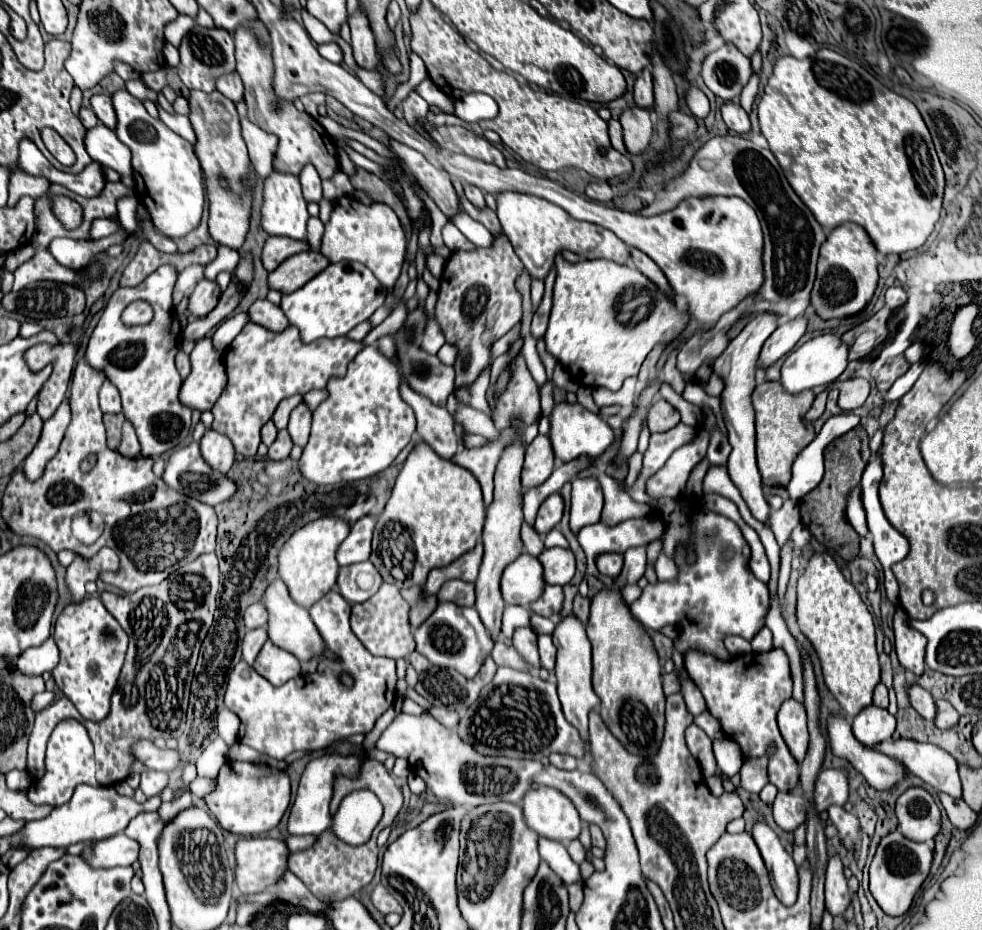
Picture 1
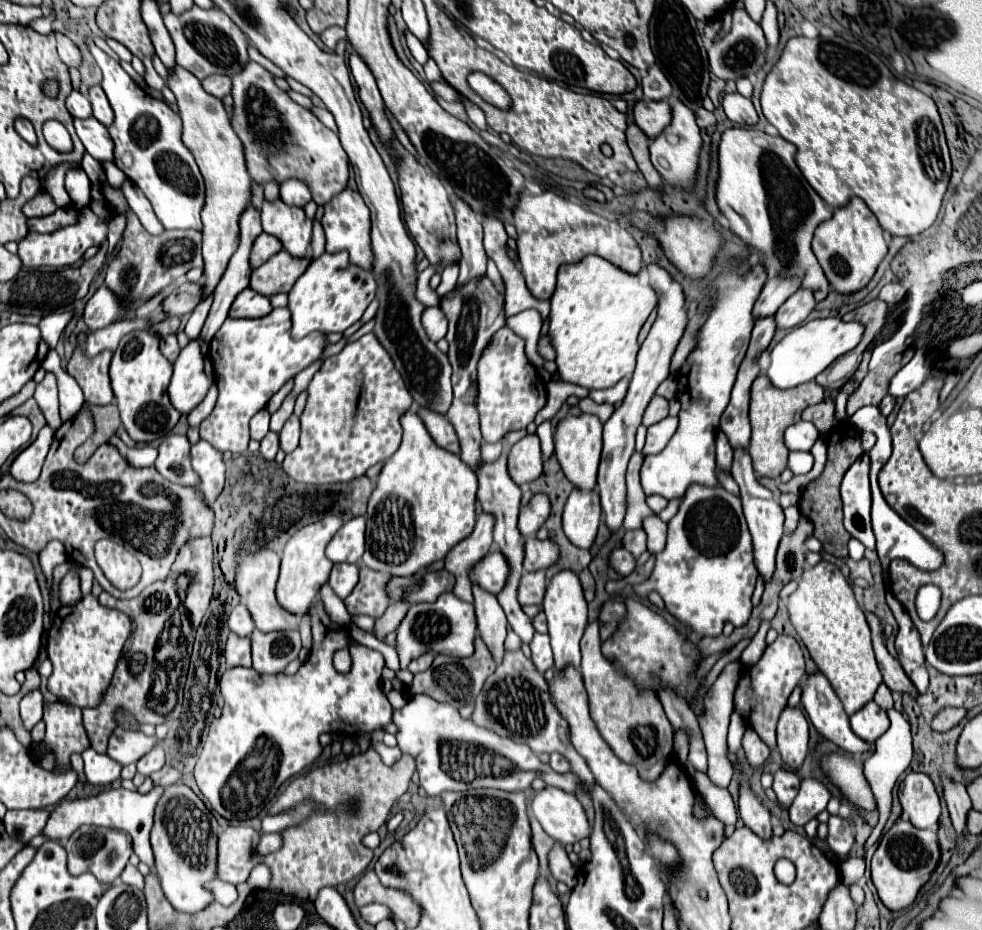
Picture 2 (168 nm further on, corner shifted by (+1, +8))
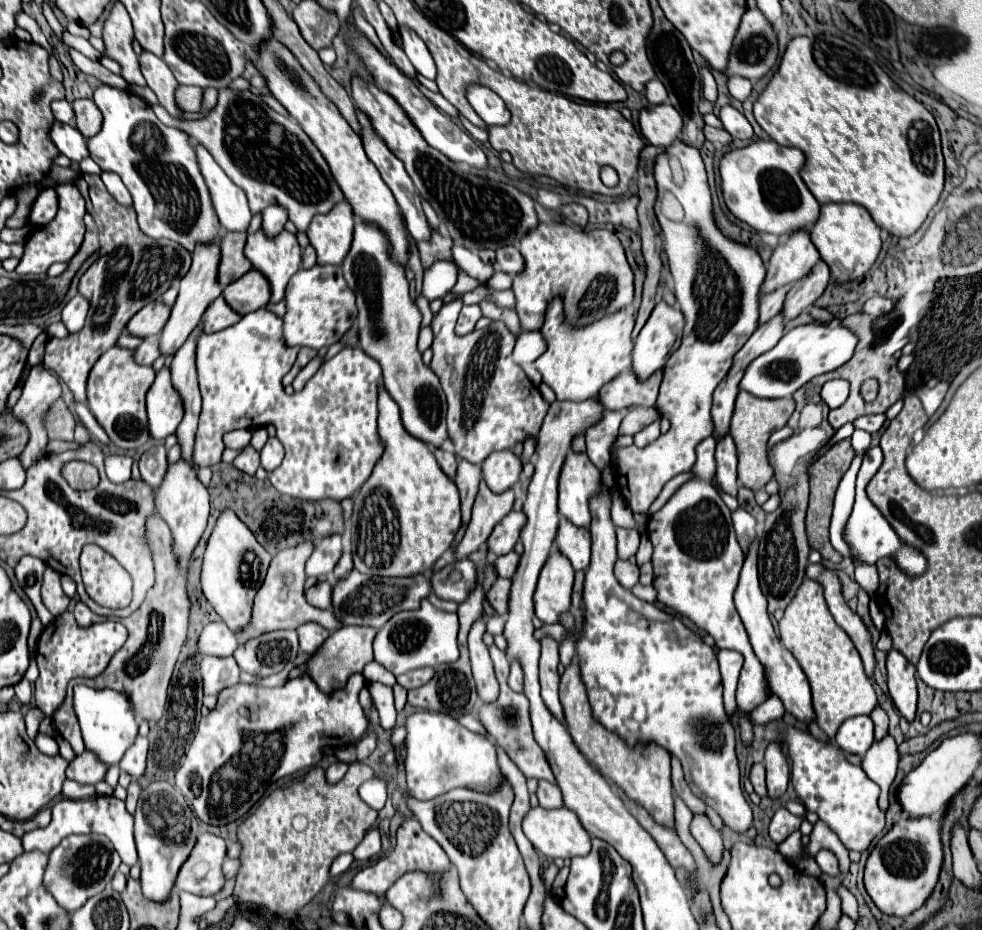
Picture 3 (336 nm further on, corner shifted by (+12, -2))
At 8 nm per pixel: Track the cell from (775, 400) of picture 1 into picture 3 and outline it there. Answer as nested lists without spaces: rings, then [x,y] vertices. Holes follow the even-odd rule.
[[[744,390],[738,394],[732,424],[730,424],[730,434],[736,442],[739,488],[746,487],[756,492],[770,482],[770,478],[774,476],[774,470],[772,470],[772,464],[768,460],[768,446],[766,444],[768,444],[768,438],[774,430],[780,430],[782,426],[786,426],[794,408],[796,408],[796,402],[792,398],[762,400],[762,398],[756,398],[756,396],[752,396],[750,392],[744,392]]]

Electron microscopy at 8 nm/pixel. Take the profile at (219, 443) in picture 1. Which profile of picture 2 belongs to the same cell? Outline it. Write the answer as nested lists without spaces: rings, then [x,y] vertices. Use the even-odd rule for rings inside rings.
[[[199,440],[195,446],[191,446],[191,466],[199,476],[199,484],[195,488],[203,494],[205,506],[213,506],[225,482],[225,464],[221,452],[217,452],[209,442]]]

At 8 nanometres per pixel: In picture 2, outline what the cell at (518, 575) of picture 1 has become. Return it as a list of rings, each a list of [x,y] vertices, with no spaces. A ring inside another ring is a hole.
[[[493,550],[471,568],[469,582],[481,586],[483,590],[487,590],[491,594],[497,594],[505,586],[507,572],[509,572],[509,568],[507,568],[505,556],[497,550]]]

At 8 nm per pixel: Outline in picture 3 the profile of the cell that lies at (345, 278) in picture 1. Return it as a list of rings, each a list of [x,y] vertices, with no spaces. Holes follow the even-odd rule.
[[[314,266],[310,270],[298,270],[286,288],[286,314],[284,314],[284,340],[288,346],[308,346],[314,350],[320,350],[324,346],[332,346],[334,342],[342,340],[348,328],[354,326],[358,308],[356,308],[356,296],[354,292],[346,286],[346,280],[342,276],[340,266]]]

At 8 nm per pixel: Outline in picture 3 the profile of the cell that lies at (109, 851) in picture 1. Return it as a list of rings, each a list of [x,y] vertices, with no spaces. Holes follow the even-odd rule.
[[[86,834],[86,836],[66,836],[58,848],[50,852],[48,868],[44,874],[44,884],[48,892],[60,902],[62,908],[68,908],[68,912],[76,912],[90,896],[100,894],[110,880],[114,878],[116,870],[120,866],[120,856],[112,848],[110,840],[100,834]]]

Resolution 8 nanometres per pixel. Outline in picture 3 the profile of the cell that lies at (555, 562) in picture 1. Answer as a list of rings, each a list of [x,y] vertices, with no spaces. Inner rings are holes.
[[[514,550],[496,558],[496,574],[500,578],[512,578],[516,568],[518,568],[518,562],[520,562],[520,556]]]

